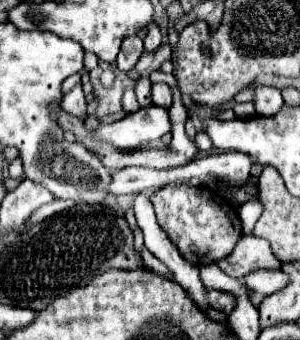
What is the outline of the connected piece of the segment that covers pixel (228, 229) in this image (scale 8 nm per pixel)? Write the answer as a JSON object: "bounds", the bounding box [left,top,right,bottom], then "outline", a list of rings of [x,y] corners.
{"bounds":[150,185,242,265],"outline":[[[164,185],[150,197],[160,227],[166,231],[170,241],[178,247],[180,255],[196,265],[210,265],[224,255],[228,255],[238,239],[242,237],[242,225],[238,219],[238,213],[234,211],[230,203],[204,187],[192,187],[192,185]]]}

